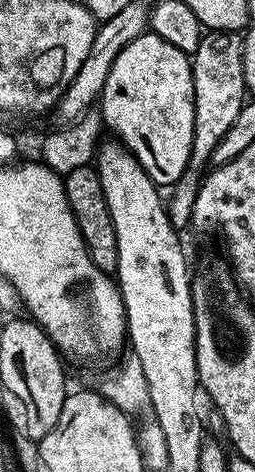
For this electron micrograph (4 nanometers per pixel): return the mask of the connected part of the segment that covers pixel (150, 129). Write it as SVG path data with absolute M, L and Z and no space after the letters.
M144 33L136 40L132 40L132 44L128 44L116 56L116 60L112 64L112 72L108 72L108 80L102 89L100 99L100 109L102 111L102 120L107 131L114 133L111 135L117 136L122 145L127 146L136 156L136 160L144 168L144 172L148 172L148 176L155 182L159 188L170 188L174 185L181 174L186 170L189 164L189 154L192 152L193 140L193 68L191 59L184 52L180 52L180 48L172 48L172 44L168 44L168 40L160 40L160 36L152 33Z

